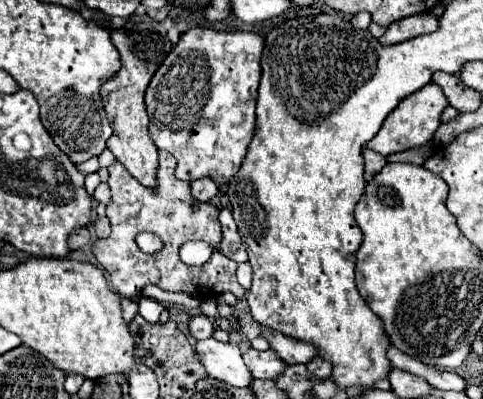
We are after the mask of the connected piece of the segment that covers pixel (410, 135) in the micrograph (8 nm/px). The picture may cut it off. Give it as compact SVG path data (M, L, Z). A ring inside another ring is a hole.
M427 83L427 87L421 87L419 91L411 93L407 99L403 99L403 103L399 103L399 107L395 107L395 111L391 111L391 115L387 115L387 119L383 121L383 127L367 143L367 147L387 157L391 153L401 153L401 151L407 151L413 147L427 145L433 139L433 135L437 133L437 129L441 125L441 113L447 105L449 103L447 103L441 87L435 83Z

